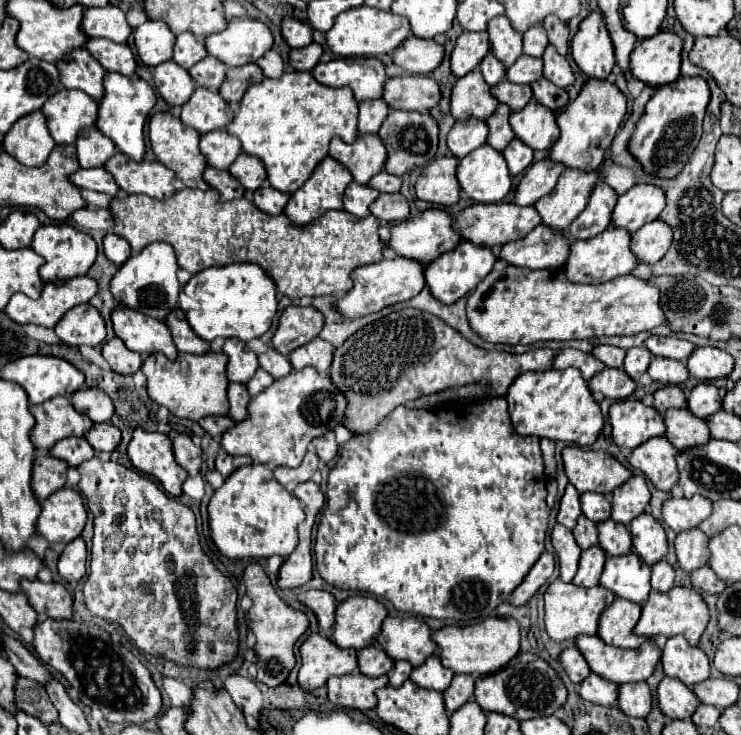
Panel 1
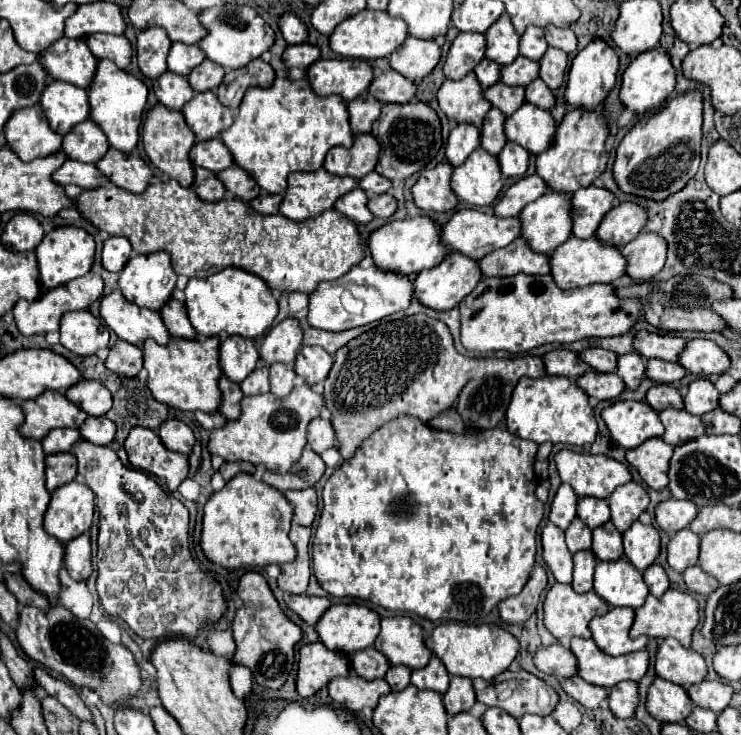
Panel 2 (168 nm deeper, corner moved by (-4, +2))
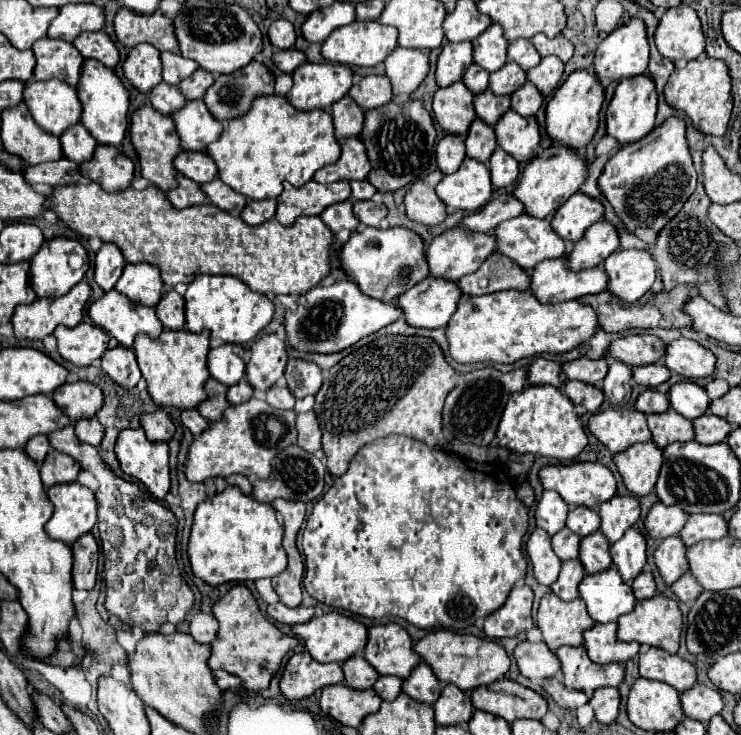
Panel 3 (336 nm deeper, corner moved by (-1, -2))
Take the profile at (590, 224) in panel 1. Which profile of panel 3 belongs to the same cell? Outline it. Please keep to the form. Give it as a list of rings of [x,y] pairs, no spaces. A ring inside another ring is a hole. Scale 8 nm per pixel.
[[[575,192],[561,208],[557,208],[551,220],[551,228],[557,230],[557,234],[561,234],[563,240],[577,242],[581,240],[583,232],[601,218],[603,218],[601,202],[583,192]]]

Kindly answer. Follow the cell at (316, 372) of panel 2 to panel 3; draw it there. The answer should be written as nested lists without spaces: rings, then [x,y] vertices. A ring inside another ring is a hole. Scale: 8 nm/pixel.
[[[289,360],[285,368],[285,382],[295,398],[305,398],[321,388],[323,374],[313,362]]]

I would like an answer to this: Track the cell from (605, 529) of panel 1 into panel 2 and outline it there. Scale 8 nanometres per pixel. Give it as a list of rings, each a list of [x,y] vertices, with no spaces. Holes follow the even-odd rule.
[[[612,522],[602,524],[600,528],[592,530],[592,552],[598,560],[618,560],[624,554],[622,548],[622,534],[616,530]]]

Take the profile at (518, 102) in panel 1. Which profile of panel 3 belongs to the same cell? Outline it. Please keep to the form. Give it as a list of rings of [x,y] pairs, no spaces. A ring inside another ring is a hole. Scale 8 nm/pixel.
[[[489,90],[477,94],[473,100],[477,116],[485,120],[485,124],[489,126],[495,126],[495,122],[509,110],[509,106],[511,106],[511,96],[495,96]]]

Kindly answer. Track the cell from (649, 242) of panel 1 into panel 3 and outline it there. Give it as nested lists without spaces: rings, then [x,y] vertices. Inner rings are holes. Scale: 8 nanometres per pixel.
[[[647,250],[613,252],[603,268],[609,276],[607,292],[623,302],[639,300],[655,282],[655,260]]]

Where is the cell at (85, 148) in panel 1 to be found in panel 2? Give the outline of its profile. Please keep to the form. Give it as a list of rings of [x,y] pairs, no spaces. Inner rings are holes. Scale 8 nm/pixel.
[[[90,118],[74,126],[64,136],[64,144],[62,144],[62,150],[66,152],[68,158],[90,162],[90,164],[96,164],[104,156],[104,152],[108,152],[108,148],[110,144],[104,132],[100,132],[100,128]]]

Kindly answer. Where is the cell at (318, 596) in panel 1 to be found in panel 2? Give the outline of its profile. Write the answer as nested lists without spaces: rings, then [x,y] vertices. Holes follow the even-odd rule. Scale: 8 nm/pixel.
[[[300,594],[300,596],[286,596],[286,606],[290,610],[294,610],[304,622],[314,626],[320,620],[320,616],[328,610],[330,600],[324,596]]]

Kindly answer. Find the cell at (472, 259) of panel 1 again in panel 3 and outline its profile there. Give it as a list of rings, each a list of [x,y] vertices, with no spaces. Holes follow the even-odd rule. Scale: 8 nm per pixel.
[[[427,276],[421,284],[415,284],[409,292],[397,298],[397,306],[403,310],[403,318],[415,328],[443,328],[453,316],[461,292],[457,284],[449,280],[437,280]]]

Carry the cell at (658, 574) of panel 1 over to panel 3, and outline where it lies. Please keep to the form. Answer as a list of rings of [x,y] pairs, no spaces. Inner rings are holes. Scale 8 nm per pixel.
[[[643,572],[643,574],[639,574],[639,576],[633,580],[631,588],[633,588],[635,600],[647,600],[647,598],[651,598],[651,596],[655,594],[655,580],[653,580],[651,574],[645,574],[645,572]]]

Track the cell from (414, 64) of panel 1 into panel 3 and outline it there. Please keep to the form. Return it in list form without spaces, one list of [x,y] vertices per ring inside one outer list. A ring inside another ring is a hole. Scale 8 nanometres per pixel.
[[[397,46],[385,58],[385,76],[391,80],[393,94],[411,94],[429,72],[429,58],[421,50]]]

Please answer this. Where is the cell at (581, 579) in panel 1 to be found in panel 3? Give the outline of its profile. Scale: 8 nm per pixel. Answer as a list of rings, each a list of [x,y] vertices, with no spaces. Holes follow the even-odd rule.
[[[567,560],[567,562],[563,562],[563,566],[561,566],[559,578],[557,578],[557,580],[553,582],[553,586],[549,586],[549,588],[551,588],[551,592],[553,592],[555,596],[559,596],[561,600],[575,600],[575,598],[579,596],[577,586],[581,584],[583,576],[585,576],[585,572],[583,572],[581,562],[579,562],[579,560]]]

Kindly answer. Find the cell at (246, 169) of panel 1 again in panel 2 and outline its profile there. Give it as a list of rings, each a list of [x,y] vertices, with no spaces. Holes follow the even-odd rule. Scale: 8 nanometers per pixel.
[[[236,164],[230,166],[228,170],[218,172],[218,176],[224,182],[226,190],[244,202],[250,202],[260,194],[260,188],[256,188],[256,184],[252,184],[252,180],[248,180],[248,172],[240,172],[240,168],[236,168]]]

